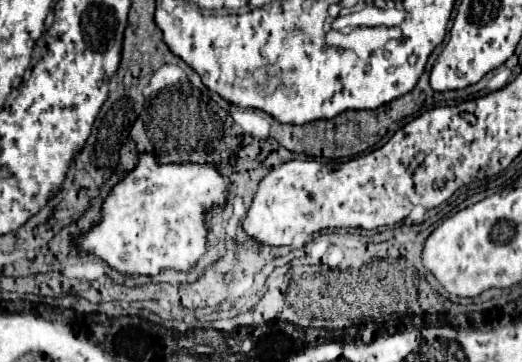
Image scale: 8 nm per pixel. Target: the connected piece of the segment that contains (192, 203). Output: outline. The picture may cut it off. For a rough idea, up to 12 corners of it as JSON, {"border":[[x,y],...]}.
{"border":[[138,163],[72,239],[126,277],[190,271],[230,183]]}

